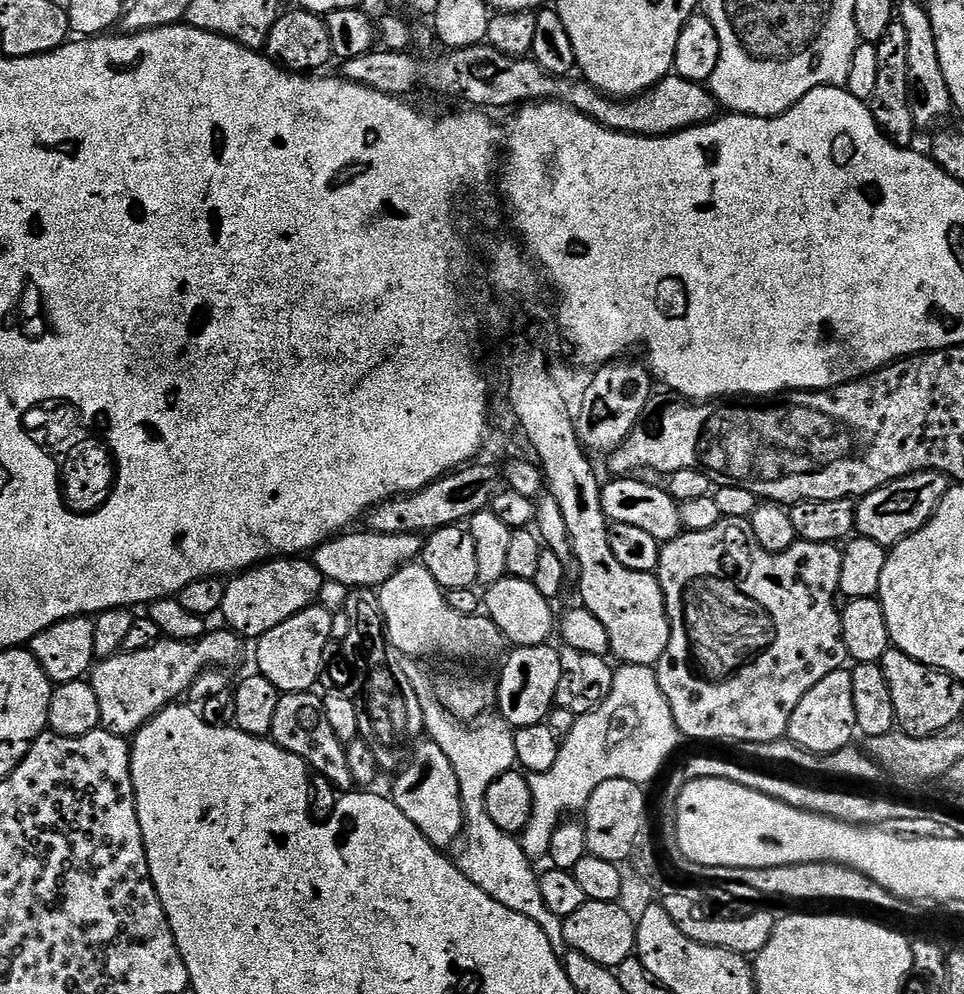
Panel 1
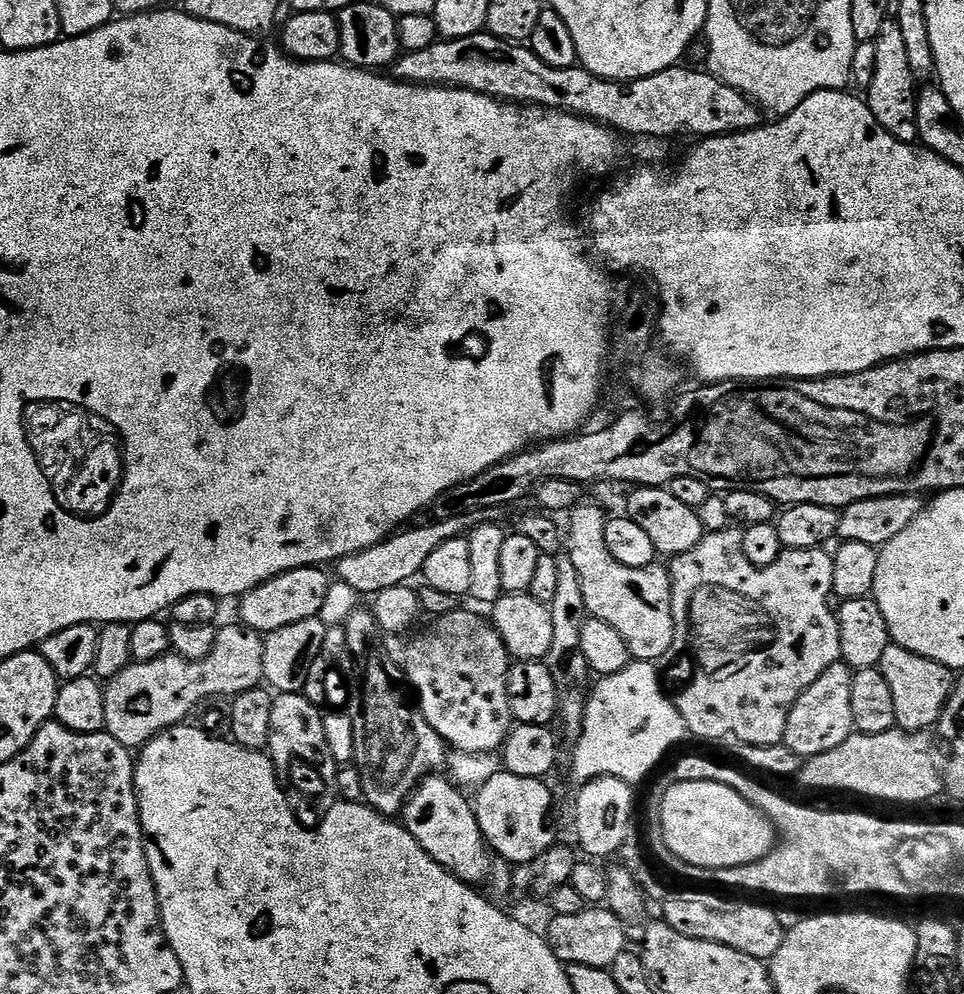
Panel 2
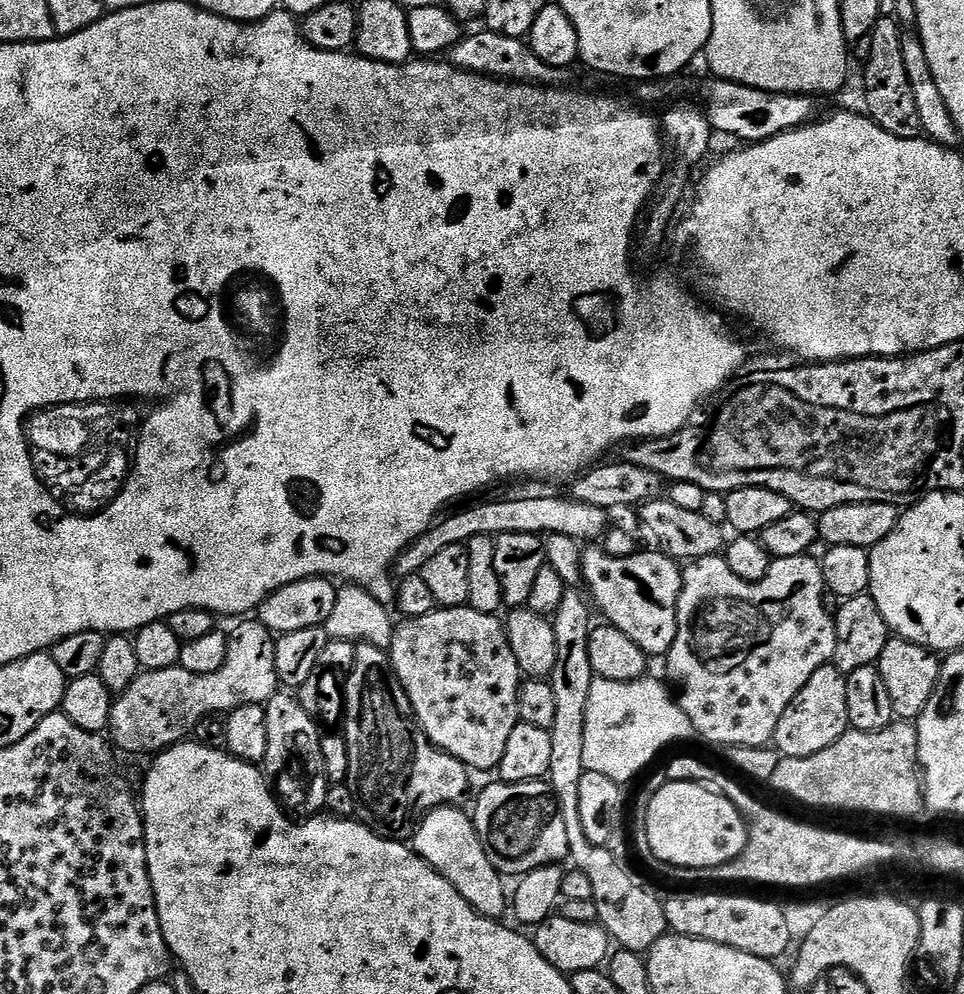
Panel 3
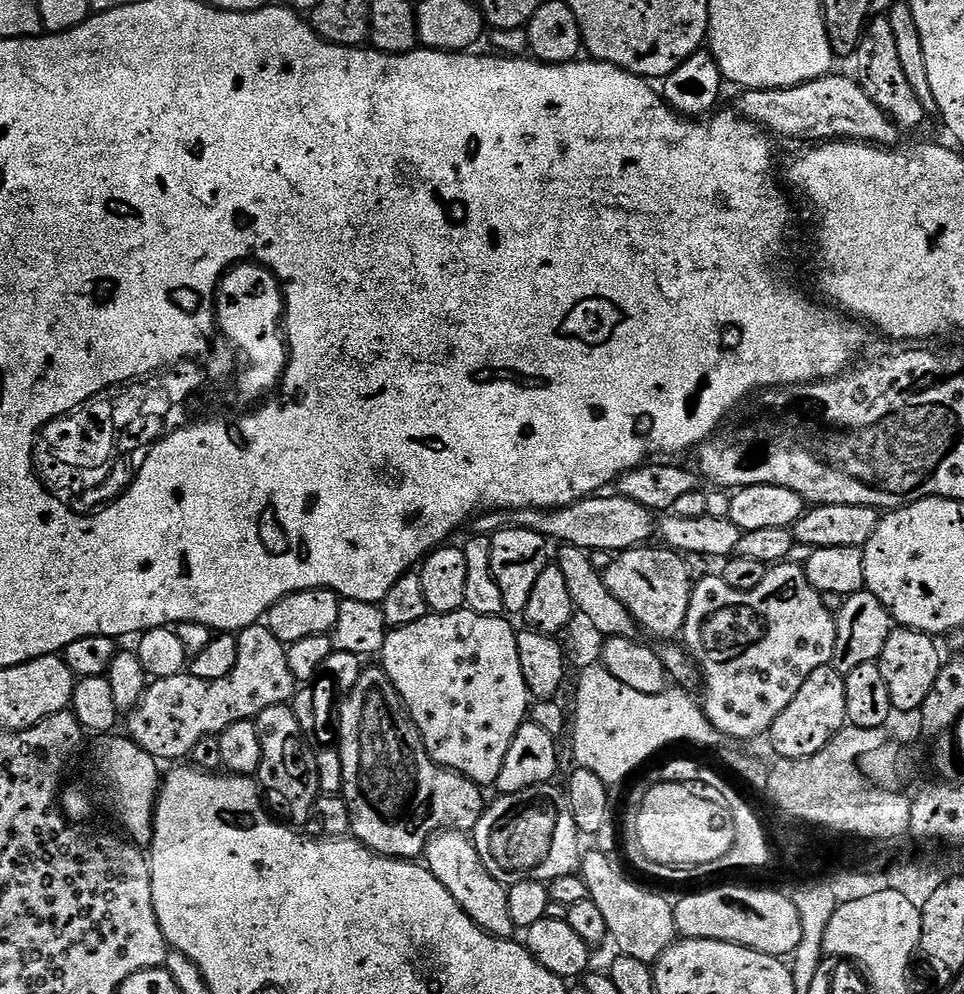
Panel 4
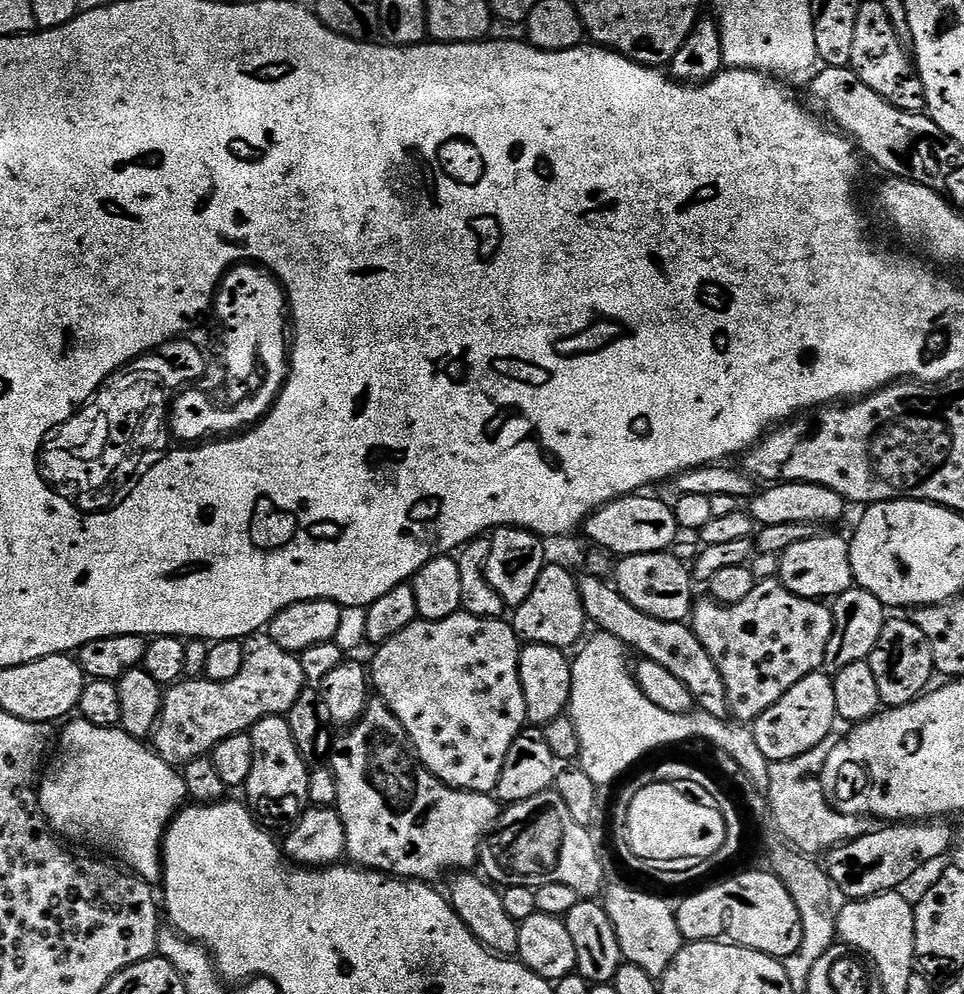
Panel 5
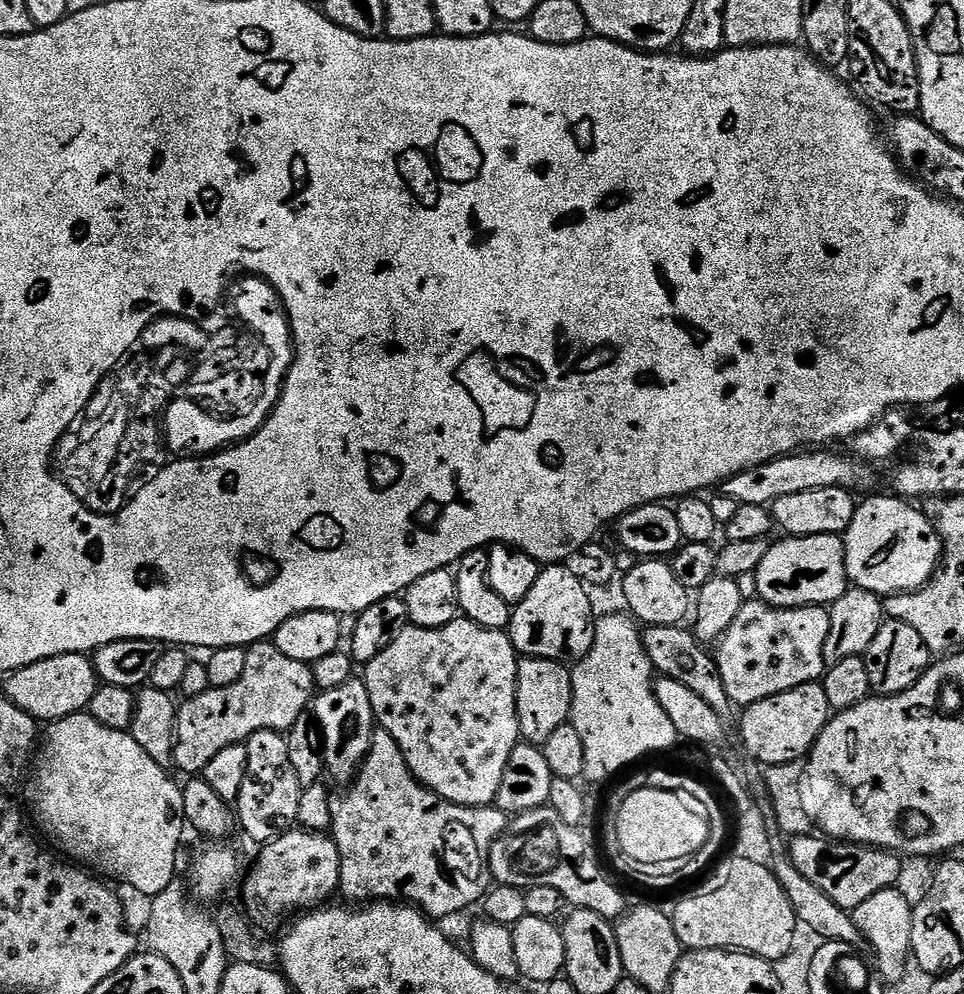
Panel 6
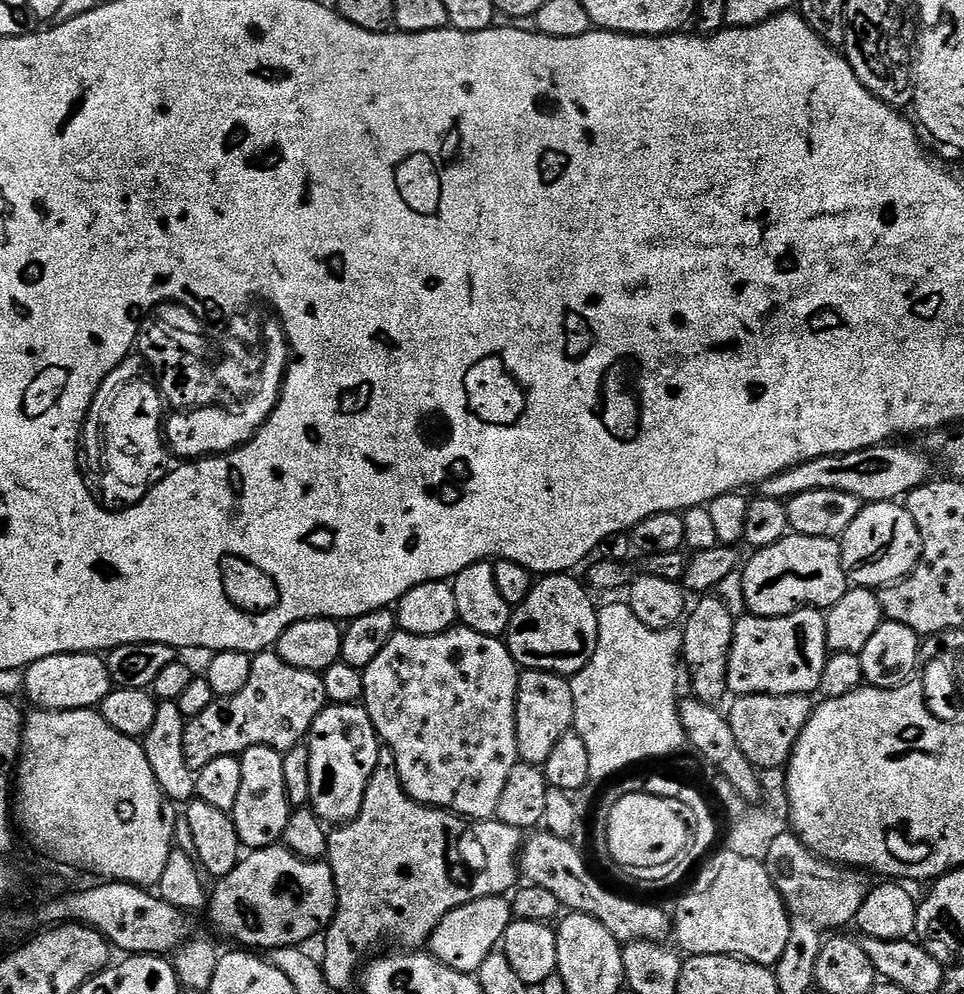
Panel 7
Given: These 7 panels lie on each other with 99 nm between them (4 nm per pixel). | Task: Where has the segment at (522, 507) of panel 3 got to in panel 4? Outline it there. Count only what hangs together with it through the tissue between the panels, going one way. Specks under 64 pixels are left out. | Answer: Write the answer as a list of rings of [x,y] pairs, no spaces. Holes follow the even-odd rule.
[[[593,494],[586,500],[575,500],[565,508],[545,510],[543,508],[518,508],[512,511],[493,510],[483,513],[471,521],[471,531],[478,536],[491,536],[493,532],[507,528],[525,528],[542,534],[549,541],[558,540],[561,545],[572,544],[596,552],[619,554],[630,548],[647,545],[654,536],[654,516],[647,508],[638,506],[615,494]]]

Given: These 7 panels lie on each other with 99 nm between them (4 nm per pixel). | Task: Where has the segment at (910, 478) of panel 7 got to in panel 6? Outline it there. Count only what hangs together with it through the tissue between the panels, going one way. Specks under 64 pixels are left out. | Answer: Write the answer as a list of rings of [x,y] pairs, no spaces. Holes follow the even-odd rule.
[[[801,450],[790,456],[780,456],[765,464],[742,470],[719,485],[719,495],[734,498],[738,505],[762,506],[767,508],[778,498],[789,494],[803,494],[805,490],[826,490],[827,488],[846,488],[856,494],[864,494],[876,484],[877,469],[855,454],[839,456],[832,450]]]

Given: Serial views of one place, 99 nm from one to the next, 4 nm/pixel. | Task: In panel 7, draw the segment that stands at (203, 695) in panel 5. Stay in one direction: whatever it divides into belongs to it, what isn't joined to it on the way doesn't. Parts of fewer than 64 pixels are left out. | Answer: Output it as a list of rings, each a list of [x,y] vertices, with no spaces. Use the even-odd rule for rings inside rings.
[[[265,650],[252,656],[250,666],[250,682],[238,690],[233,696],[221,696],[212,701],[202,714],[191,717],[186,726],[186,734],[182,738],[182,751],[186,754],[186,766],[190,766],[192,772],[198,773],[214,758],[223,756],[239,756],[241,752],[250,750],[250,746],[270,746],[279,752],[288,752],[297,747],[307,737],[312,728],[314,718],[328,704],[328,695],[324,685],[324,677],[321,673],[310,670],[298,670],[286,662],[274,650]]]

